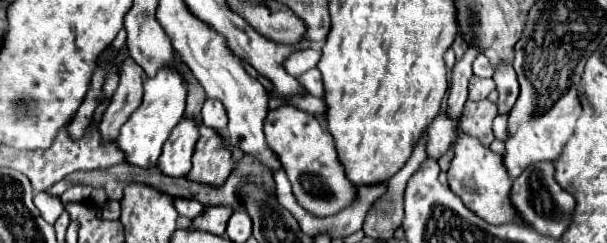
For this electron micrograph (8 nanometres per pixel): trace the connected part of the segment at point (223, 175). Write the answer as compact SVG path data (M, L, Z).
M203 125L193 153L193 167L185 179L199 181L201 185L223 185L231 175L231 163L231 153L225 149L219 133Z

